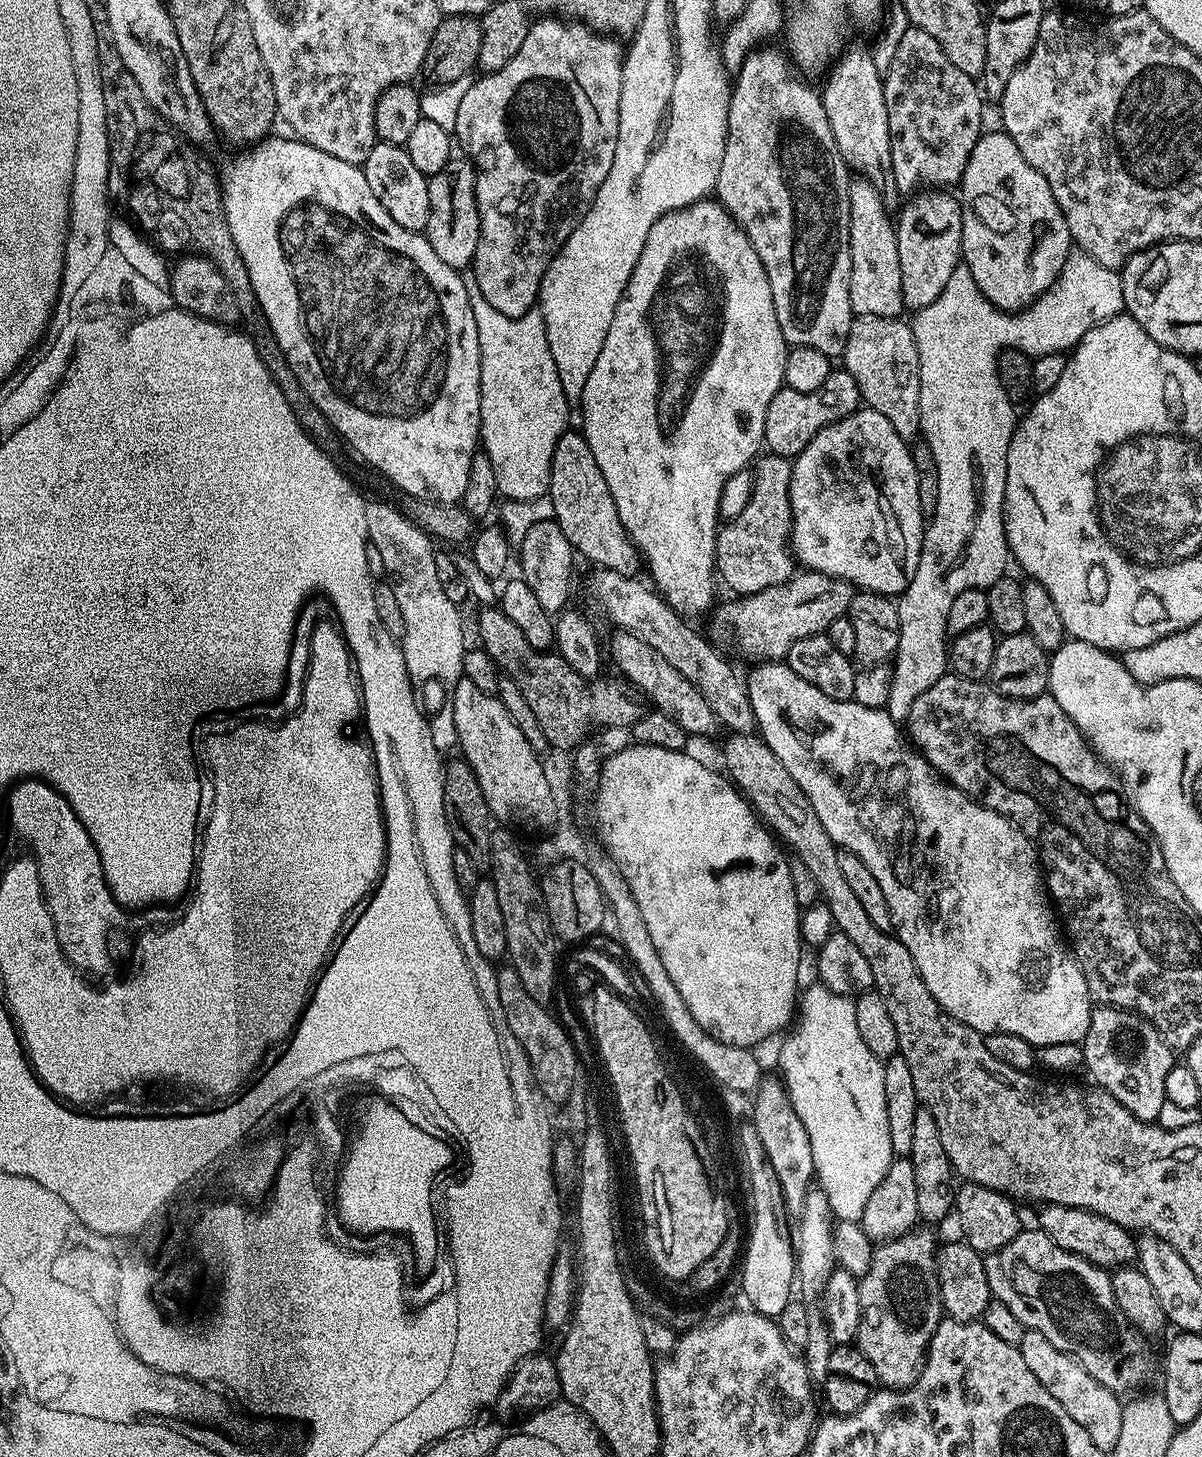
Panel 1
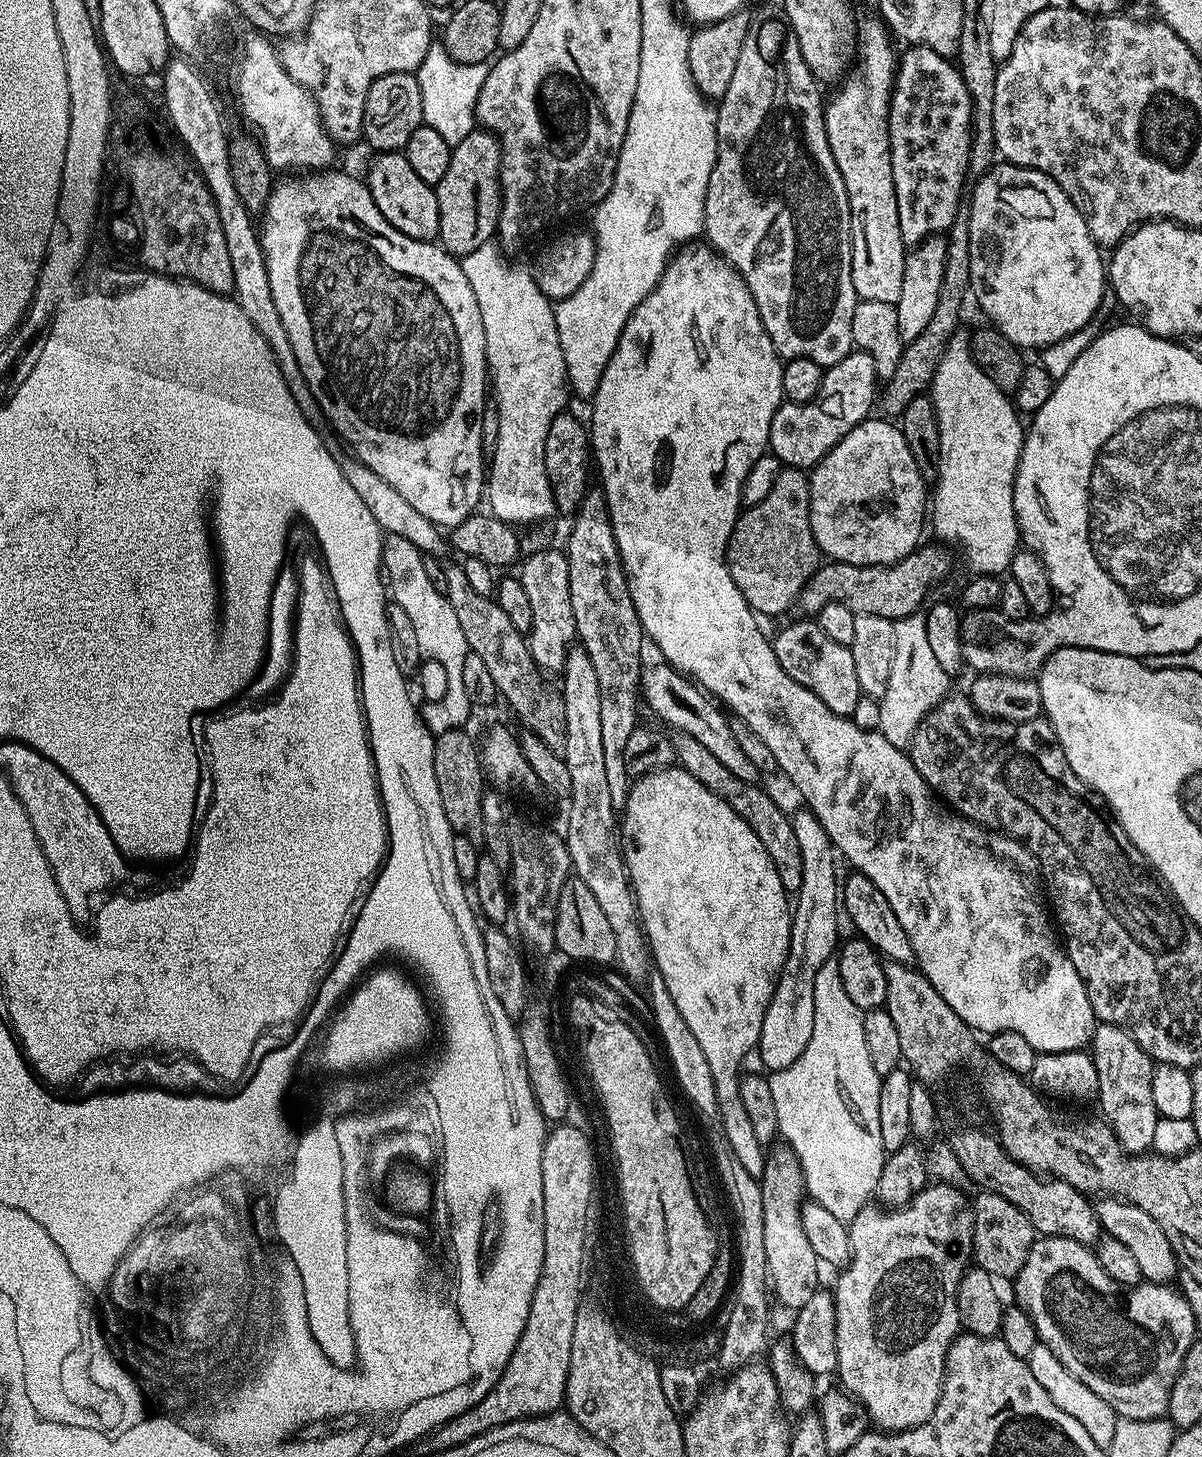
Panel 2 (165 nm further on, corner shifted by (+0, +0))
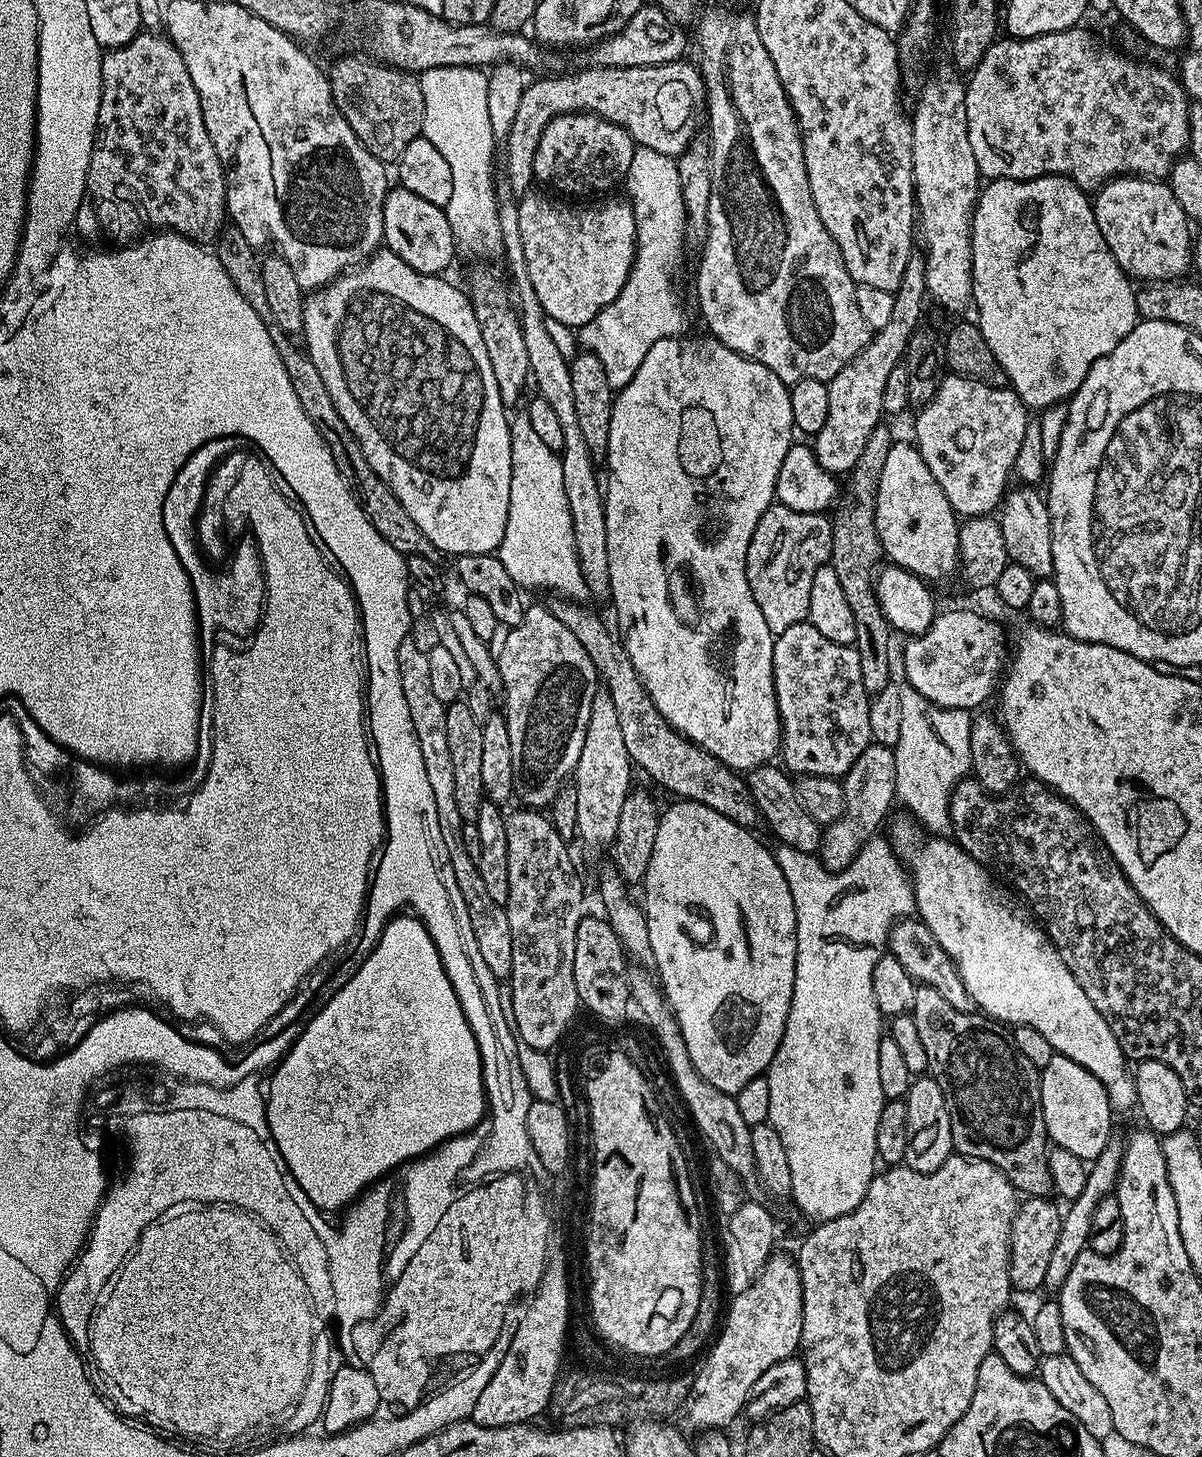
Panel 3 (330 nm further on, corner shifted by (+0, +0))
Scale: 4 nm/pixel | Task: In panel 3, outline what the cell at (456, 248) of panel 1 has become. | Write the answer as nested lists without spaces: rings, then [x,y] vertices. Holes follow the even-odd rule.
[[[679,58],[666,64],[636,62],[633,68],[589,66],[569,76],[548,76],[533,84],[531,81],[524,89],[507,137],[512,141],[511,187],[524,188],[533,179],[534,154],[546,126],[555,116],[567,112],[591,112],[625,128],[641,148],[673,158],[683,156],[693,143],[691,140],[700,128],[700,115],[704,112],[704,80],[699,70],[685,60]]]

